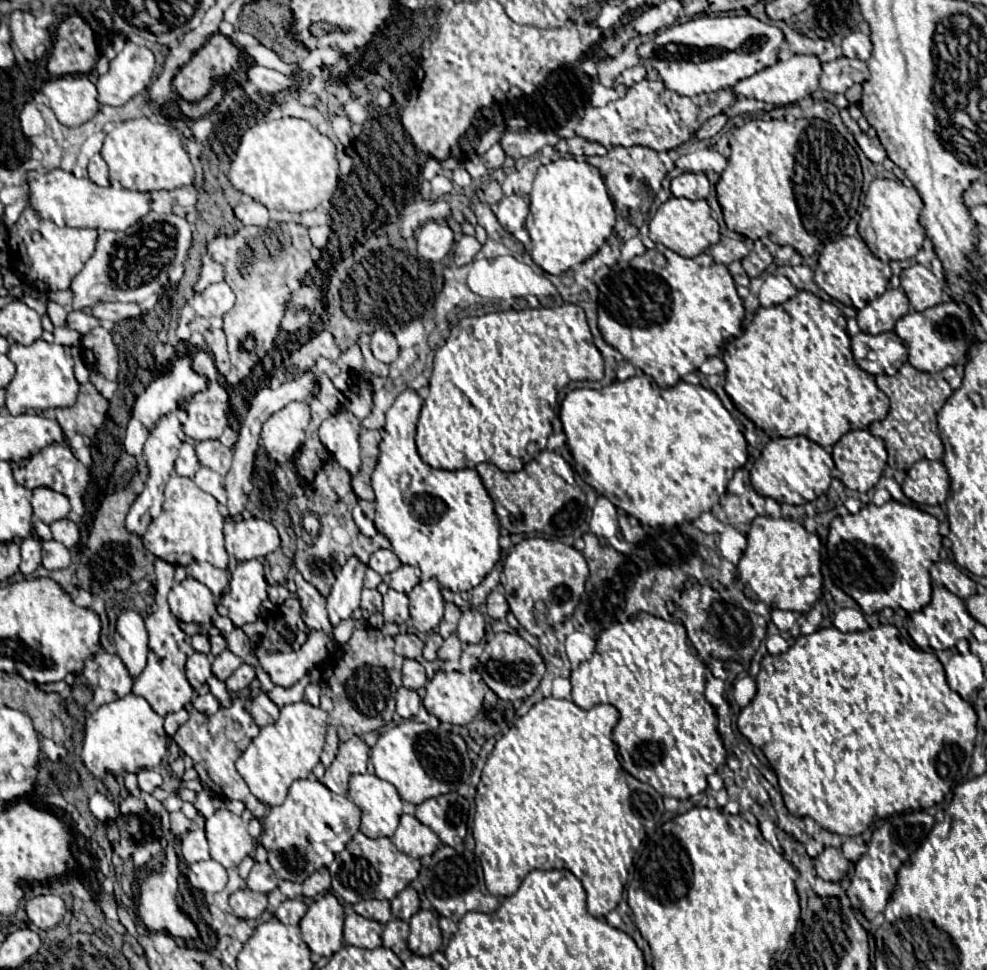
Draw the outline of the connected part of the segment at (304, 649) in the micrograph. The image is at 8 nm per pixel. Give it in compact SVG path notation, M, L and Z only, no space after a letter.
M313 630L307 636L307 642L301 646L301 650L269 654L261 648L259 638L253 638L253 650L255 650L263 670L271 676L273 684L287 688L287 686L293 686L295 682L299 682L315 664L319 664L327 658L327 654L329 654L327 640L329 640L329 636L325 632Z

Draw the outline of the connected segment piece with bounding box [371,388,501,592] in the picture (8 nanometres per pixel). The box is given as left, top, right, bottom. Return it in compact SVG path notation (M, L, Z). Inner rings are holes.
M403 390L391 408L387 410L385 434L379 442L379 460L371 474L371 486L375 490L375 528L387 536L393 546L393 552L403 564L419 566L421 578L437 578L443 588L453 592L463 592L477 586L497 564L499 548L499 520L493 510L493 502L473 468L465 470L437 470L421 460L415 448L415 426L423 398L417 390Z

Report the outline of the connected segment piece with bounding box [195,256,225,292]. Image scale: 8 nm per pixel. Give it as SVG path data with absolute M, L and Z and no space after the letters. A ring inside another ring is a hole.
M205 256L205 258L203 258L203 272L201 272L201 276L199 276L199 282L197 282L195 290L201 292L201 290L205 290L209 284L221 282L223 278L225 278L223 264L219 264L219 262L211 260L209 256Z

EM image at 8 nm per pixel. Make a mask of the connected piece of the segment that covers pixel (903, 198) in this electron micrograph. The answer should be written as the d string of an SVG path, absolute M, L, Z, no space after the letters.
M875 178L865 194L863 206L865 208L859 220L859 236L877 258L881 258L883 262L907 260L919 252L925 240L925 228L919 224L923 200L915 188L905 188L899 180Z

